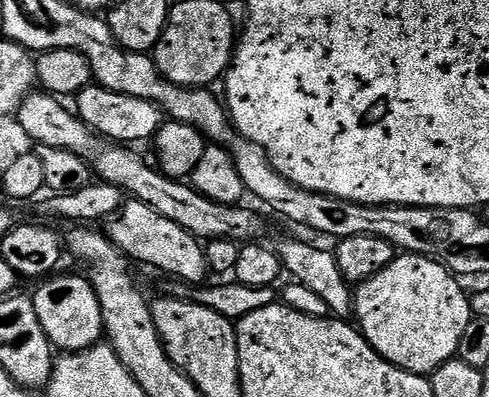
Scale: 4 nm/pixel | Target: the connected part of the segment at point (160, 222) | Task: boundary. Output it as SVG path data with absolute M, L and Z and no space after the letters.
M135 200L125 201L118 216L113 217L107 226L108 238L133 263L145 262L164 274L172 274L168 276L173 279L189 284L203 283L207 279L204 277L209 277L208 259L201 239L187 234L174 224L174 220L166 220L166 216L154 212L154 208Z

